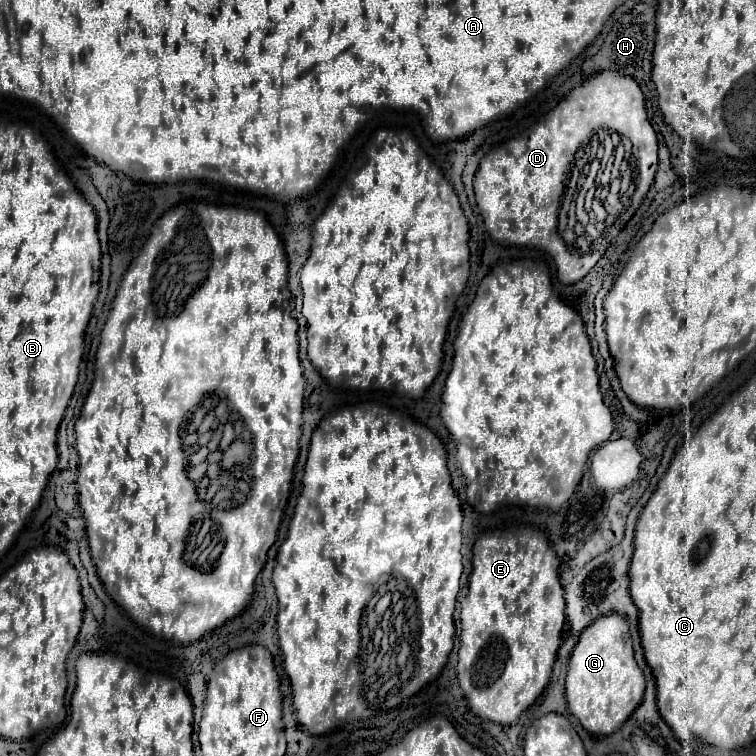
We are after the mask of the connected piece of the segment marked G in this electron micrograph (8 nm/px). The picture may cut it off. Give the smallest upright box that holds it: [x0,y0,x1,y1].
[566,614,644,736]

